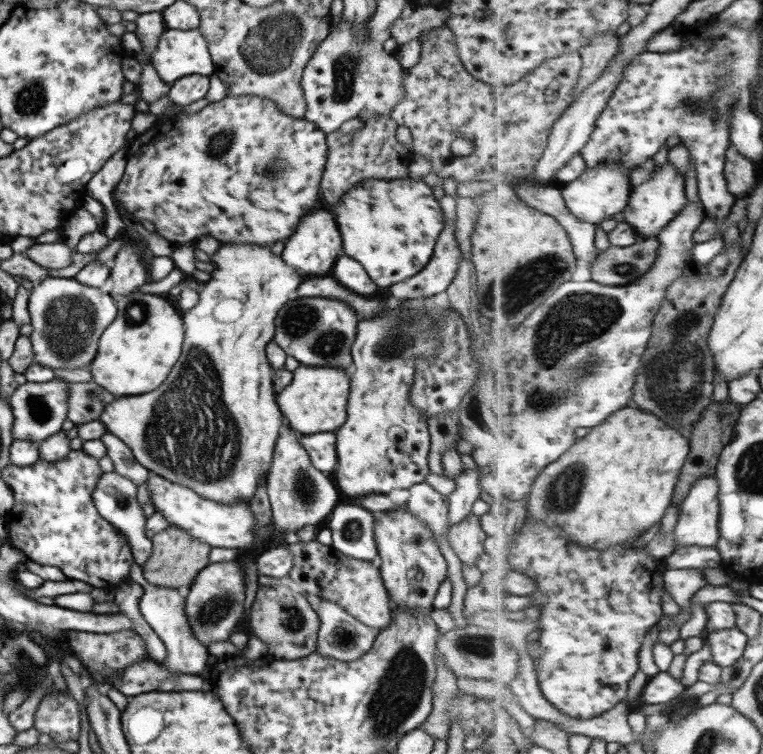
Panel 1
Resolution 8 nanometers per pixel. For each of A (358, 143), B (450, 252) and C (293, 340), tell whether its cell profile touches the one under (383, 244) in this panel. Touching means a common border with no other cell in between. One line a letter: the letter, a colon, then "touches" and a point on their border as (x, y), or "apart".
A: touches (365, 180)
B: touches (423, 266)
C: apart

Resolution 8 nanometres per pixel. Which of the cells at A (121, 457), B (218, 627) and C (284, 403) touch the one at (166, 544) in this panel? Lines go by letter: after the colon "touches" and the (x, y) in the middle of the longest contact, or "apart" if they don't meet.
A: apart
B: touches (195, 575)
C: apart

